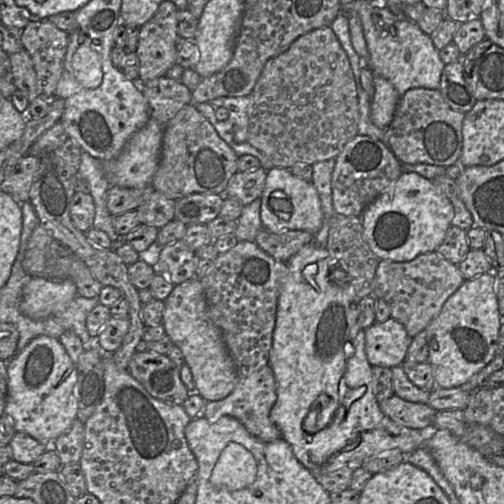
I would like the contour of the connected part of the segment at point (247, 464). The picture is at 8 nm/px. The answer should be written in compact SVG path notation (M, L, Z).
M230 442L215 463L210 483L215 487L236 491L249 486L255 480L256 472L253 455L241 444Z

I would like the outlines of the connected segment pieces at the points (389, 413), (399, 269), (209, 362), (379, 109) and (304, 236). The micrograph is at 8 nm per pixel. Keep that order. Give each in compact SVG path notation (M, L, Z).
M395 394L379 403L382 412L393 422L410 429L432 426L436 410L427 403L414 403Z
M436 251L420 254L411 261L380 260L374 278L373 296L383 299L391 309L391 317L399 321L413 338L438 315L445 301L464 281L458 265Z
M191 278L175 285L164 300L162 323L173 345L177 346L191 370L195 392L206 402L227 397L238 381L238 373L224 343L221 330L209 316L208 305L200 279Z
M373 74L375 93L370 100L370 117L375 126L386 129L394 118L400 95L390 81Z
M262 227L255 244L275 260L287 263L304 245L313 242L314 235L302 230L272 233Z

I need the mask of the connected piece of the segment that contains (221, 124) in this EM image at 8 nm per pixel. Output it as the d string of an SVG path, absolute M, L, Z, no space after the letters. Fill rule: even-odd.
M248 96L219 97L210 101L209 103L205 102L193 105L195 105L197 110L209 120L217 131L218 135L233 149L238 157L246 154L252 155L259 160L261 167L266 171L269 171L274 167L271 161L268 160L264 154L262 154L248 142ZM219 107L226 108L228 111L228 118L225 121L219 121L215 116L215 110Z

